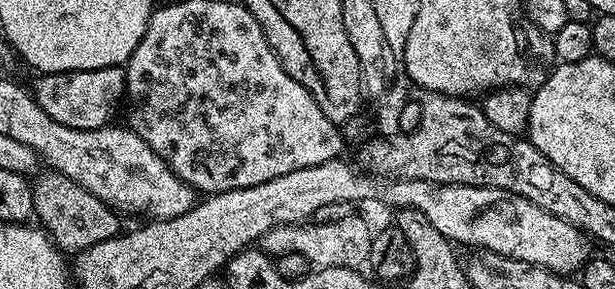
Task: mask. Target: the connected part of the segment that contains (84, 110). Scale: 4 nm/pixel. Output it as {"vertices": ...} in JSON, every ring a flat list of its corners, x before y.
{"vertices":[[122,66,79,72,47,72,37,78,39,80,32,87,34,101,41,106,44,114,48,114,48,118,56,118,56,122,76,130,107,127,117,112,119,115,124,104,126,70]]}

